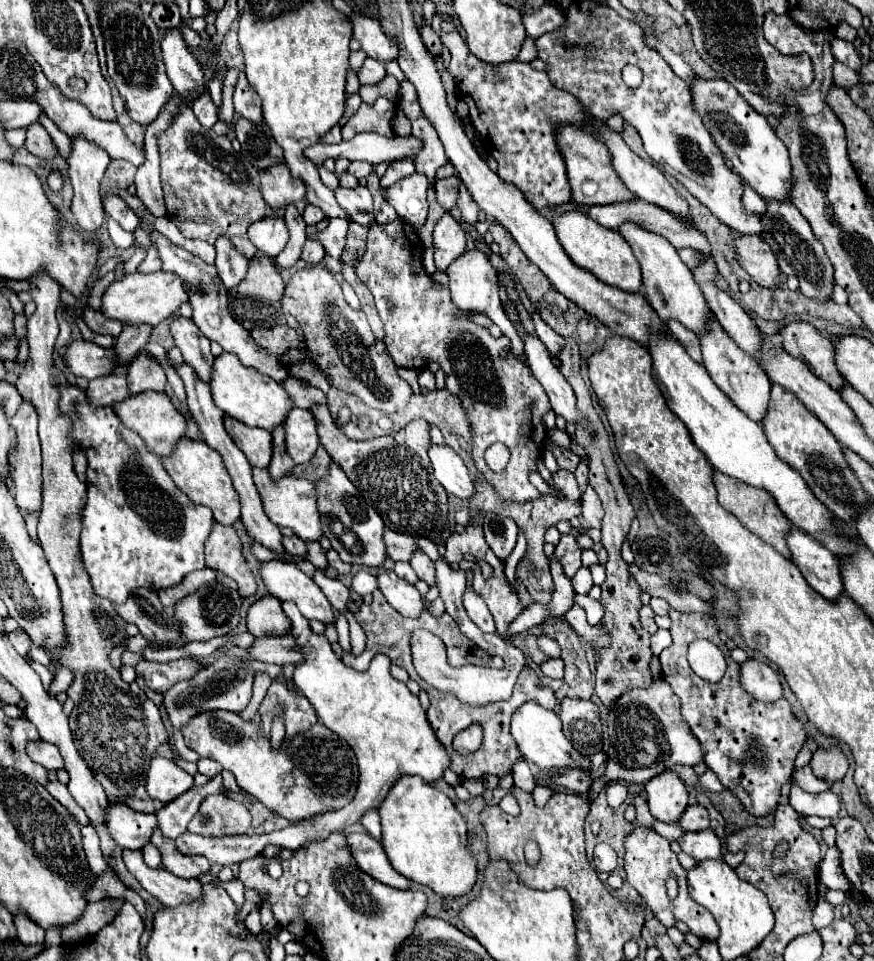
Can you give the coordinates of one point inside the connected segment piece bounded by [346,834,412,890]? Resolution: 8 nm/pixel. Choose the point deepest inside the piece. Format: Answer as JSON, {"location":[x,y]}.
{"location":[369,854]}

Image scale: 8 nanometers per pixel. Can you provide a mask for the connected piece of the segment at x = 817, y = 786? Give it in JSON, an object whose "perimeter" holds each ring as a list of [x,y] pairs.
{"perimeter":[[[806,764],[802,768],[798,768],[794,774],[792,774],[792,782],[798,784],[802,790],[806,792],[826,792],[832,784],[826,782],[826,780],[818,780],[814,774],[812,774],[812,768]]]}

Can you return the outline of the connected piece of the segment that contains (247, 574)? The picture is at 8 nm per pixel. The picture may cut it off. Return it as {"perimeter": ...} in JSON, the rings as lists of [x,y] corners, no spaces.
{"perimeter":[[[214,524],[210,538],[206,540],[206,566],[222,570],[238,582],[240,596],[252,596],[256,592],[254,574],[248,570],[246,560],[240,552],[242,544],[232,526]]]}

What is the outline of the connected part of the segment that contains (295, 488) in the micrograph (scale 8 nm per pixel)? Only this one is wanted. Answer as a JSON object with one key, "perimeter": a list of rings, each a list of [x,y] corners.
{"perimeter":[[[254,468],[252,474],[254,474],[254,484],[262,498],[264,512],[278,528],[292,528],[296,532],[296,536],[302,540],[318,540],[322,536],[320,514],[316,510],[316,488],[310,480],[302,480],[292,474],[282,476],[280,480],[272,480],[272,476],[268,474],[266,468],[262,468],[262,470]]]}

